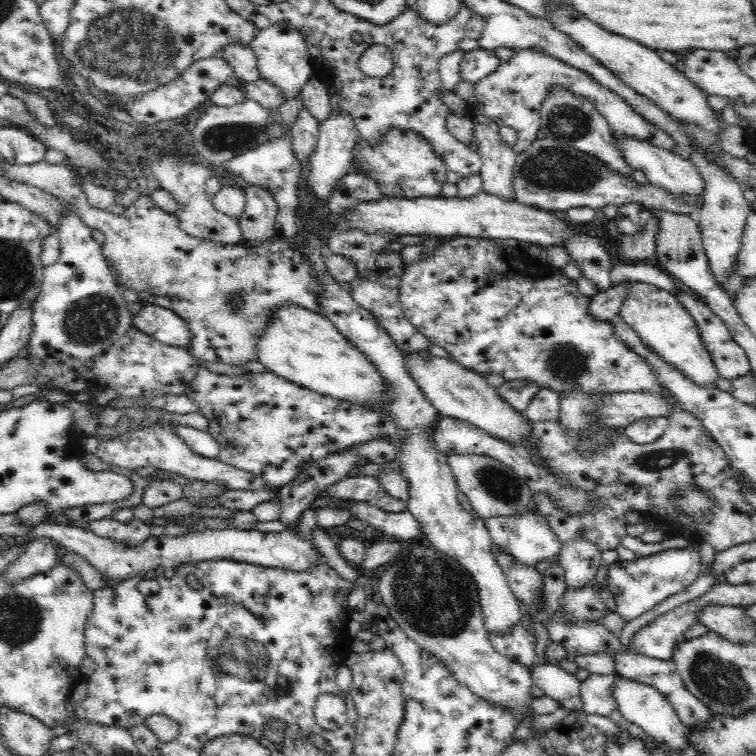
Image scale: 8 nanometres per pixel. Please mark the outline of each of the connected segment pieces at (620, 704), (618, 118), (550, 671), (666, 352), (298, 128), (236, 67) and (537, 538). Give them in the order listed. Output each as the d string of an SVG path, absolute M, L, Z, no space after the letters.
M622 675L614 677L610 692L612 700L616 703L615 709L628 720L629 724L638 726L648 736L652 736L656 742L664 743L676 751L686 748L688 728L680 723L674 707L662 692L648 684L628 679Z
M525 49L515 52L510 61L501 61L500 66L492 74L482 78L474 85L481 105L479 108L489 119L494 119L500 126L514 128L516 138L513 149L516 154L528 148L536 140L536 133L539 131L540 106L547 90L552 87L564 87L572 90L594 104L599 114L602 114L608 121L612 133L630 135L669 151L673 151L677 146L672 135L634 111L618 93L602 86L585 72L562 64L557 58L548 53L539 52L539 50Z
M554 663L531 667L531 679L542 694L555 700L570 713L584 711L584 701L580 692L581 682Z
M633 282L619 315L624 324L638 335L643 345L659 356L672 370L682 374L698 388L717 388L719 372L712 355L703 345L694 317L688 313L688 309L684 308L676 295L654 285Z
M303 105L291 128L292 147L294 147L294 153L300 162L309 158L316 148L319 128L318 119Z
M228 44L224 46L224 50L218 52L218 56L226 61L233 70L235 78L242 83L252 82L259 78L257 60L249 46Z
M533 508L530 515L513 517L490 518L485 522L485 526L491 536L491 541L499 552L510 556L510 558L520 566L535 568L542 564L544 560L556 557L559 554L561 545L558 544L556 536L544 517L538 515L536 508Z

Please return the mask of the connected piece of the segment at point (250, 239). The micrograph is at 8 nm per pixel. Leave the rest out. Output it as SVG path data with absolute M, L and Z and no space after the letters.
M249 183L245 191L245 207L239 217L244 244L248 247L260 246L262 242L277 236L275 218L278 205L272 191Z

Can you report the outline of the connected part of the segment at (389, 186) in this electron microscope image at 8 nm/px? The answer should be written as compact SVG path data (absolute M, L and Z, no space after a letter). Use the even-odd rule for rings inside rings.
M388 127L381 134L379 141L362 143L362 135L358 135L355 145L351 148L351 168L363 172L376 181L384 197L436 198L442 196L442 186L446 184L448 167L436 155L432 143L426 141L420 133L406 127ZM400 182L400 184L398 184Z

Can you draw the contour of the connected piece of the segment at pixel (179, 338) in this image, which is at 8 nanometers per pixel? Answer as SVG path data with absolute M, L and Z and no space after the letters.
M141 304L138 312L132 315L131 328L135 328L138 332L143 332L146 336L151 336L160 344L175 347L186 346L191 335L187 324L177 314L158 305Z

